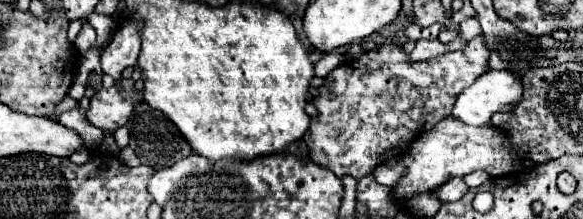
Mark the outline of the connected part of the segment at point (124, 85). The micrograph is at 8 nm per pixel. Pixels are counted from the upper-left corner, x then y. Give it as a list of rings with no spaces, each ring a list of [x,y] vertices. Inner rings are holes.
[[[117,79],[113,87],[99,89],[91,99],[91,107],[87,111],[87,121],[103,131],[115,131],[123,127],[135,105],[139,91],[135,91],[133,79]]]

